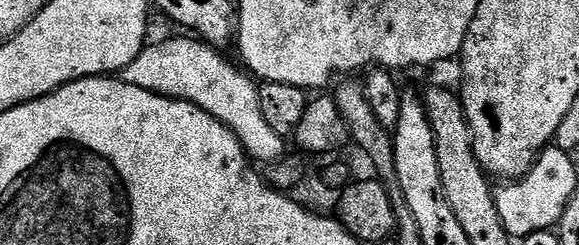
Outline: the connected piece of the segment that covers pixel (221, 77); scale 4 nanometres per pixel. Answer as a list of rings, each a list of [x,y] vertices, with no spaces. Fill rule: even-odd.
[[[196,38],[165,39],[162,43],[150,42],[119,72],[121,82],[147,89],[147,93],[162,95],[168,99],[187,101],[203,113],[211,113],[215,121],[227,125],[241,142],[241,147],[250,160],[258,164],[273,163],[286,158],[286,140],[263,117],[259,106],[258,84],[240,66],[232,67],[216,47]]]

